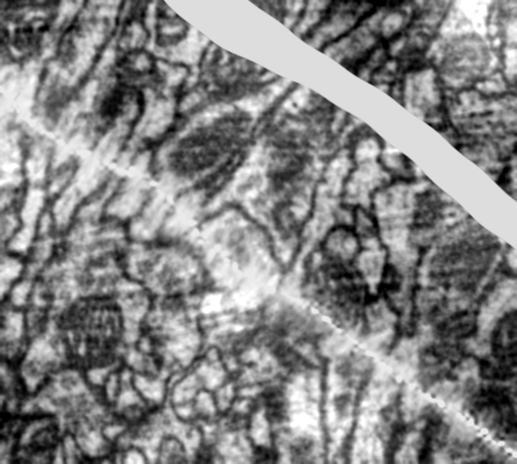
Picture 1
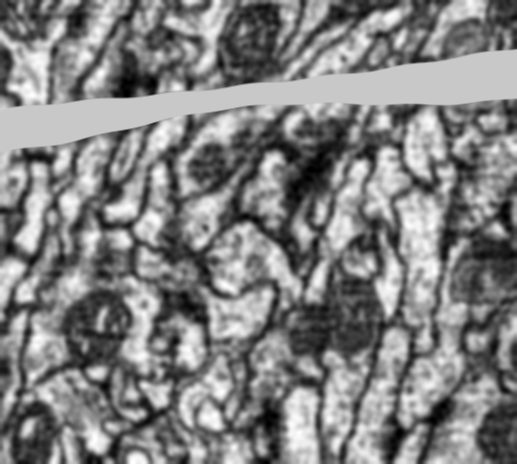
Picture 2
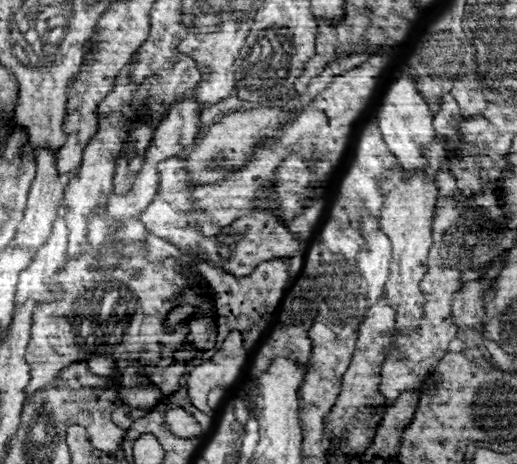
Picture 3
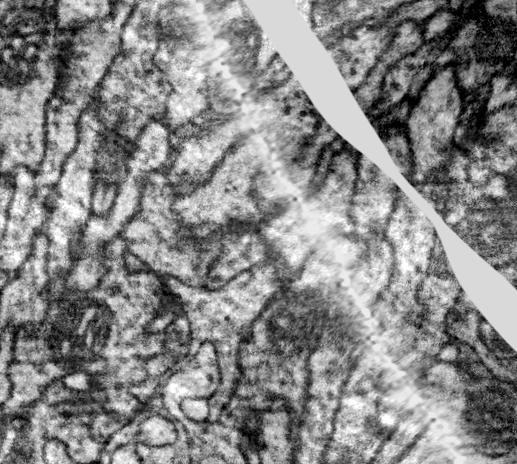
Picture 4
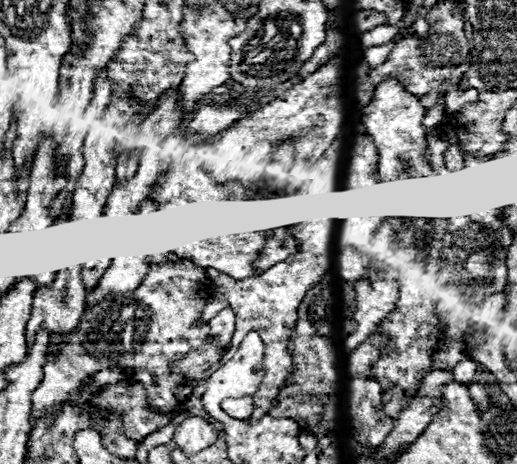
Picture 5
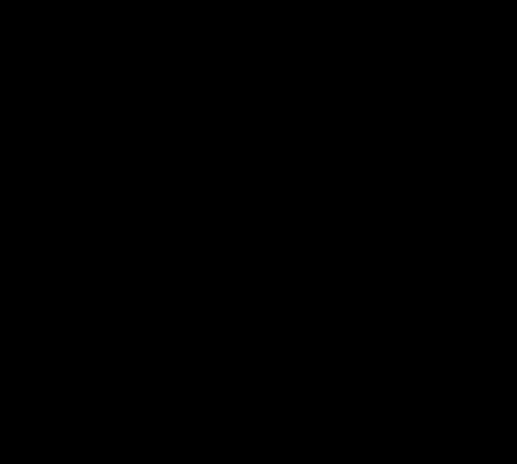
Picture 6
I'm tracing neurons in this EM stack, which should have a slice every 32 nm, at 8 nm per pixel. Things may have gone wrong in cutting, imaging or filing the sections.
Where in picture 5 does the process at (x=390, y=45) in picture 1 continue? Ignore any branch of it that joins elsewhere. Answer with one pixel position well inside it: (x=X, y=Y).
(x=380, y=35)

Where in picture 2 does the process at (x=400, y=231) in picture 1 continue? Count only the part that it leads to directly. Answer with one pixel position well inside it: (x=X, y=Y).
(x=422, y=215)

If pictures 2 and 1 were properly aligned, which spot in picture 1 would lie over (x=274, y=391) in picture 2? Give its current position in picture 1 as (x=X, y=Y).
(x=274, y=381)

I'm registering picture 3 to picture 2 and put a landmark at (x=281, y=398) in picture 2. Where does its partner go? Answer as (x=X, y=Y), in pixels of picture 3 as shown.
(x=261, y=366)

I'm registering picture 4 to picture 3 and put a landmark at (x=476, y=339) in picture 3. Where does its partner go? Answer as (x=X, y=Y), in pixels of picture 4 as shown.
(x=468, y=348)

